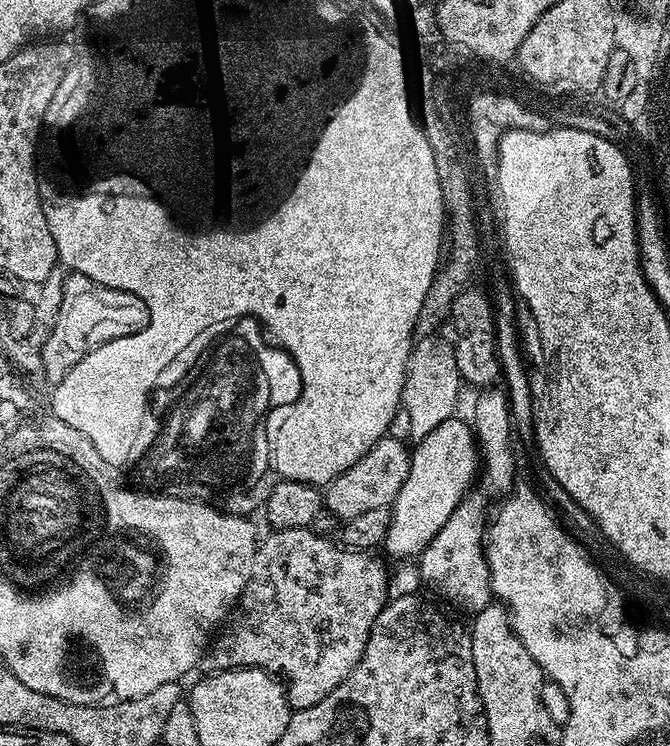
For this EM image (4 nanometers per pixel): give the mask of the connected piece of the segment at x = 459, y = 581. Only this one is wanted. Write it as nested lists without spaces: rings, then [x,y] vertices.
[[[488,386],[476,400],[472,408],[470,423],[476,434],[476,446],[480,450],[482,467],[478,472],[478,488],[469,491],[462,502],[446,518],[446,524],[432,541],[424,547],[418,557],[420,579],[437,592],[437,597],[445,596],[453,609],[461,608],[467,614],[481,612],[486,605],[493,603],[492,583],[488,560],[484,557],[484,542],[486,539],[486,517],[490,512],[488,496],[503,497],[512,491],[517,483],[516,456],[512,453],[512,438],[514,440],[514,423],[509,413],[507,395],[499,387]]]

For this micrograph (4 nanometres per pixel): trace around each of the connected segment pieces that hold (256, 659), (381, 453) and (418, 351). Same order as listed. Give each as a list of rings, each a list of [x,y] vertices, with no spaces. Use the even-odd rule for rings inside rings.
[[[311,528],[273,531],[268,535],[272,536],[259,541],[250,566],[250,578],[226,623],[215,633],[210,647],[204,652],[202,668],[208,674],[235,668],[260,668],[286,681],[288,702],[293,709],[314,706],[314,702],[322,702],[322,698],[358,666],[370,630],[390,599],[390,572],[371,551],[335,548],[327,535]]]
[[[392,435],[383,436],[365,456],[354,462],[354,466],[335,476],[323,489],[324,507],[337,521],[358,518],[358,514],[367,514],[369,510],[388,508],[398,490],[402,490],[402,482],[406,482],[406,474],[410,474],[412,453],[409,445],[404,445],[398,437]]]
[[[435,334],[417,339],[408,358],[402,408],[403,411],[408,411],[408,432],[416,442],[430,434],[430,430],[434,430],[442,422],[457,415],[456,403],[460,400],[462,381],[456,361],[456,349],[449,341],[447,344],[439,338],[440,336]]]

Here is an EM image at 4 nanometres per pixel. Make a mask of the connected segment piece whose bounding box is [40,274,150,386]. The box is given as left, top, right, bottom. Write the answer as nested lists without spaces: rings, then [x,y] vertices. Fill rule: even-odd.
[[[79,274],[69,275],[64,281],[64,300],[56,311],[53,328],[40,348],[46,382],[49,386],[60,384],[87,352],[92,352],[108,340],[138,334],[149,323],[150,310],[142,298],[117,288],[107,288]]]

